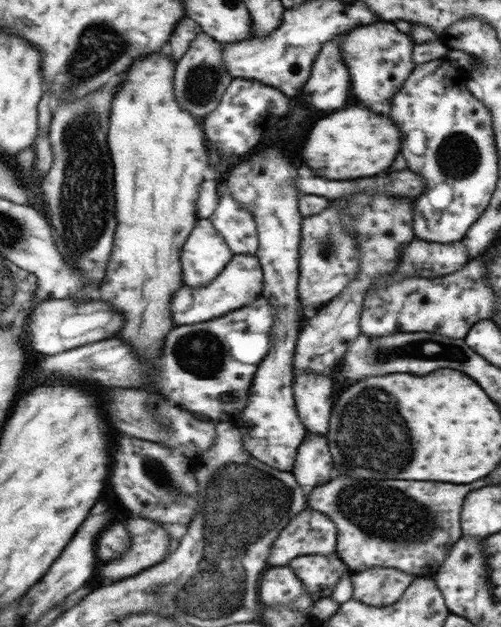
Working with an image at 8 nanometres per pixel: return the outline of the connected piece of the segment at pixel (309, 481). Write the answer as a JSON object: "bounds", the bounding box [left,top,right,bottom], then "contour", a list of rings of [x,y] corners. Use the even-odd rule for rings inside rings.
{"bounds":[292,433,332,489],"contour":[[[307,433],[304,441],[298,446],[292,475],[298,484],[310,489],[322,486],[332,476],[332,455],[328,439],[316,433]]]}

